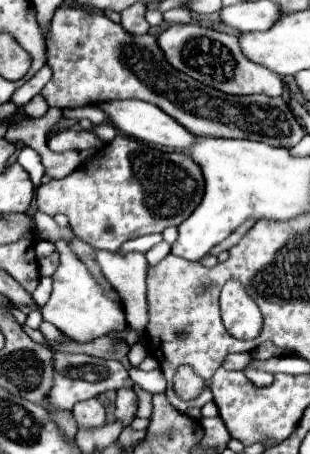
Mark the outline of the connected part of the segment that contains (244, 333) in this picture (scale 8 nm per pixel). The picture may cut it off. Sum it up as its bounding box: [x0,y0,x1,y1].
[220,280,262,340]

